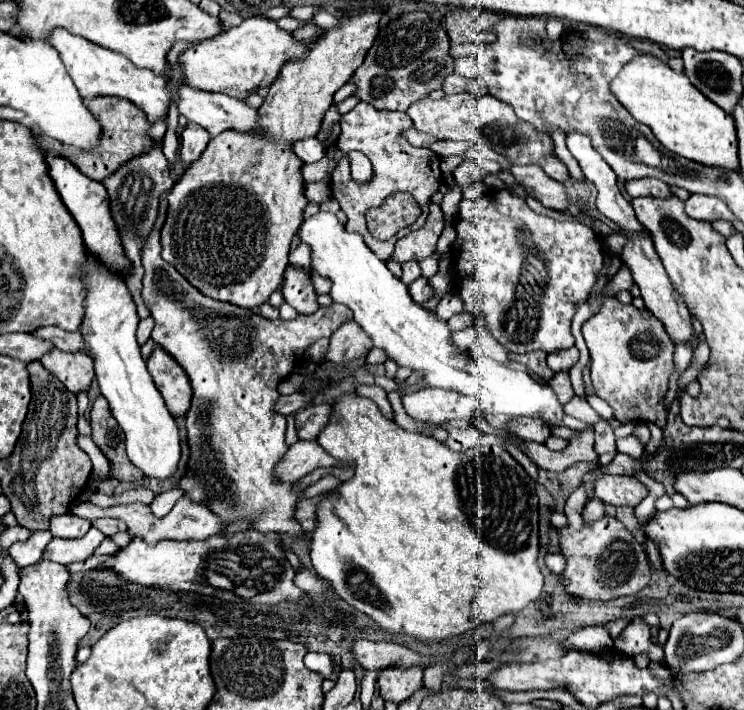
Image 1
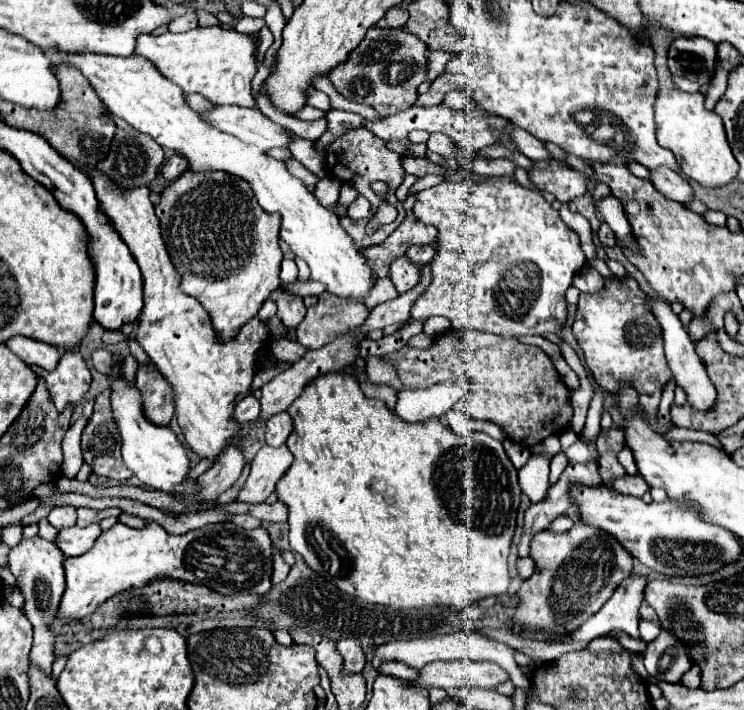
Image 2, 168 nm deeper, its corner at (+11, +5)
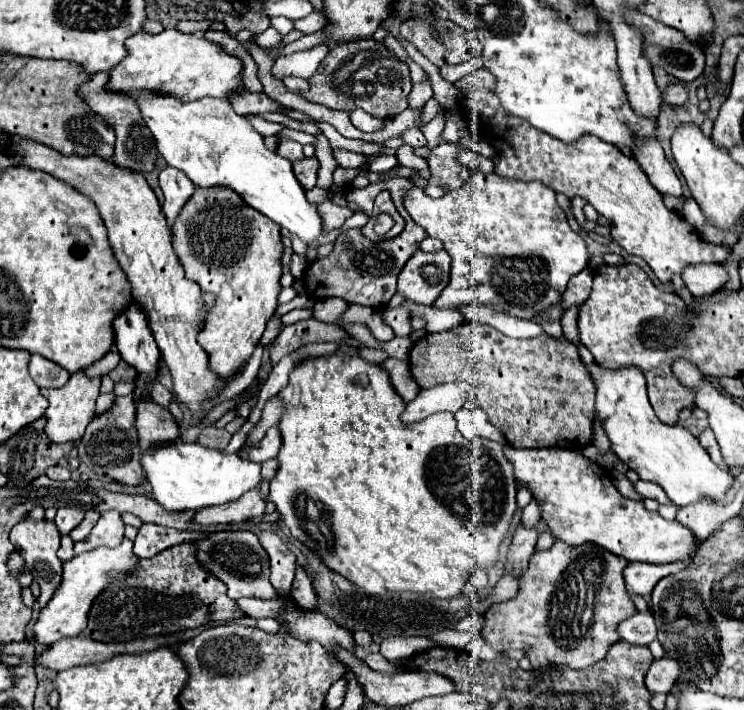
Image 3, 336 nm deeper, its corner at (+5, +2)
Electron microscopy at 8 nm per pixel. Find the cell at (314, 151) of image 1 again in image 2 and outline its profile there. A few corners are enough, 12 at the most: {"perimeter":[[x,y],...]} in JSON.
{"perimeter":[[215,105],[203,119],[261,147],[287,147],[287,131],[259,109]]}

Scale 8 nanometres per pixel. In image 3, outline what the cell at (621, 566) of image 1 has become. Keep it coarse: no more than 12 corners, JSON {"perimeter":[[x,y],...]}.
{"perimeter":[[601,546],[537,550],[485,614],[493,650],[533,670],[587,668],[637,610],[629,562]]}

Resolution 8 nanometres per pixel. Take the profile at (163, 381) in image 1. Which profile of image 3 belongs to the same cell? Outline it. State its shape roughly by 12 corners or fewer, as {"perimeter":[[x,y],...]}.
{"perimeter":[[153,400],[137,402],[141,450],[179,438],[173,414]]}

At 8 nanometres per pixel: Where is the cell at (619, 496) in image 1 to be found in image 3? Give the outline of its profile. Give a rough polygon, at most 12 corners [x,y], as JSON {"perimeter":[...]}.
{"perimeter":[[635,482],[635,492],[653,498],[659,504],[671,504],[663,488],[645,482]]}

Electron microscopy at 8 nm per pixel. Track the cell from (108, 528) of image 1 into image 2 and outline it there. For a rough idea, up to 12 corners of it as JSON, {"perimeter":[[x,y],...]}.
{"perimeter":[[77,509],[77,525],[87,527],[115,515],[117,509]]}

